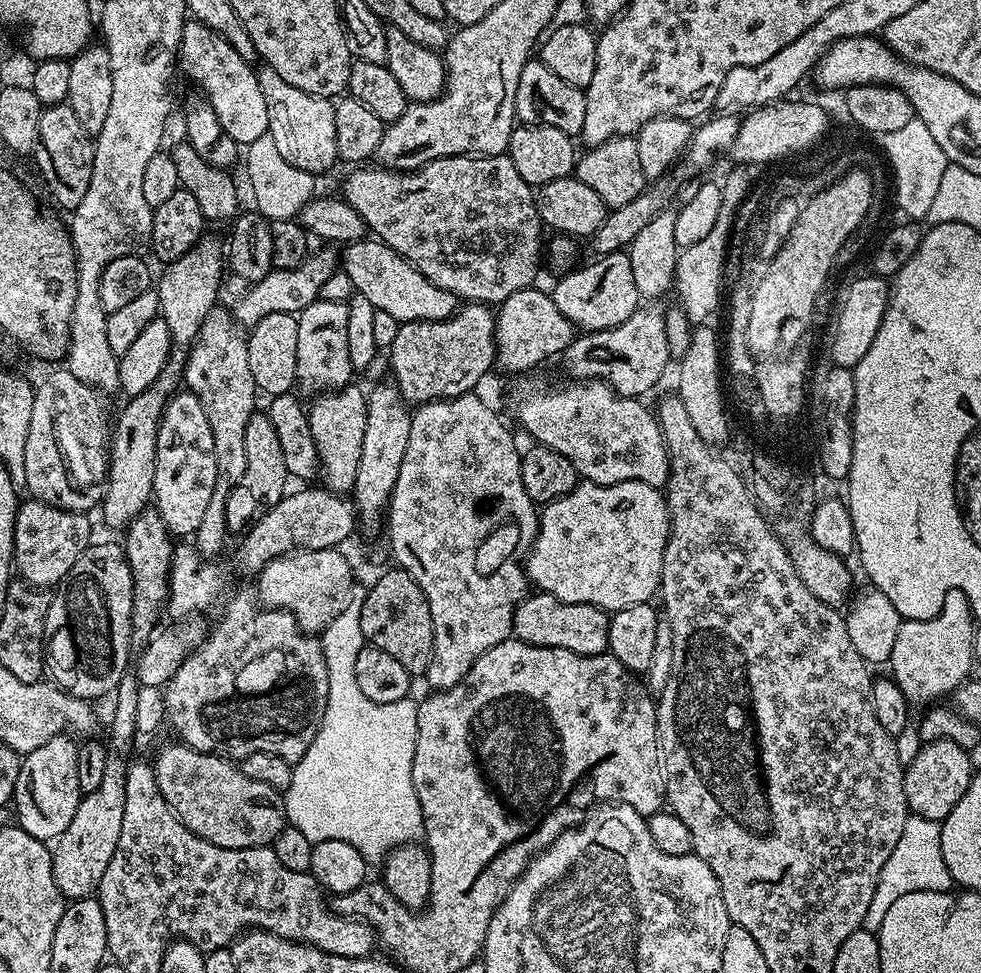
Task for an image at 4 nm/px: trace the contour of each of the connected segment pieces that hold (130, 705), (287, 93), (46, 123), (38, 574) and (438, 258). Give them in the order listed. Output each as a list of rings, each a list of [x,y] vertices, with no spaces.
[[[125,674],[114,693],[116,705],[112,708],[112,721],[108,724],[108,757],[106,770],[102,773],[102,783],[98,790],[83,793],[78,810],[74,810],[74,818],[70,818],[70,826],[66,826],[51,849],[54,882],[58,882],[58,890],[69,901],[85,900],[99,889],[102,874],[106,874],[106,866],[110,866],[110,858],[114,858],[118,834],[122,834],[122,814],[126,814],[128,765],[133,755],[132,739],[138,736],[134,718],[139,690],[137,677]]]
[[[264,66],[256,73],[258,86],[266,98],[268,133],[274,138],[278,151],[290,167],[320,174],[338,160],[338,137],[334,134],[335,103],[327,96],[306,94],[298,86],[290,86],[275,70]]]
[[[68,103],[47,105],[40,113],[38,122],[38,147],[34,153],[36,164],[44,175],[53,198],[67,210],[75,210],[78,202],[86,195],[90,187],[90,174],[94,170],[94,150],[96,145],[93,137],[78,122],[74,110]]]
[[[25,499],[16,509],[16,521],[14,522],[14,542],[12,543],[12,558],[15,571],[19,579],[32,585],[33,588],[52,590],[66,578],[70,566],[78,562],[81,554],[88,549],[92,536],[92,524],[89,517],[82,512],[62,510],[58,506],[50,506],[41,500]]]
[[[508,155],[502,156],[447,156],[437,160],[429,160],[427,164],[417,168],[414,172],[393,172],[391,168],[375,166],[360,166],[344,180],[343,199],[350,207],[361,215],[367,224],[367,231],[375,239],[381,240],[386,246],[393,248],[398,255],[406,258],[424,277],[434,286],[442,286],[442,290],[450,290],[457,298],[464,302],[475,302],[489,306],[499,306],[503,300],[510,298],[510,294],[518,294],[518,290],[531,288],[537,283],[536,271],[540,268],[540,254],[542,258],[542,244],[540,248],[540,232],[542,225],[540,215],[536,209],[536,192],[533,185],[522,182],[522,174],[514,170],[514,162],[510,162]]]

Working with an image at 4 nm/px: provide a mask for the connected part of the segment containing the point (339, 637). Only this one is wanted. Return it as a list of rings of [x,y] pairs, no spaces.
[[[353,595],[346,610],[342,610],[342,614],[338,614],[338,618],[334,618],[334,622],[330,622],[330,626],[319,633],[322,654],[326,654],[326,714],[314,742],[310,742],[310,750],[306,750],[306,754],[295,761],[290,786],[282,795],[288,824],[302,830],[312,845],[331,840],[350,842],[350,846],[354,846],[364,860],[380,862],[391,848],[419,841],[424,831],[422,806],[412,781],[414,746],[418,734],[418,704],[412,698],[379,704],[370,702],[370,698],[362,694],[354,678],[354,662],[366,646],[360,621],[363,601],[363,595]]]

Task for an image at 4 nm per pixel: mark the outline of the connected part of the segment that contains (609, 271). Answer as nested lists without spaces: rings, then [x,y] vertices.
[[[627,251],[611,252],[591,262],[593,264],[585,268],[576,266],[565,271],[559,277],[561,280],[557,282],[556,289],[550,292],[554,306],[566,314],[573,326],[584,332],[597,332],[618,326],[626,322],[626,318],[630,318],[630,314],[634,314],[642,304]]]

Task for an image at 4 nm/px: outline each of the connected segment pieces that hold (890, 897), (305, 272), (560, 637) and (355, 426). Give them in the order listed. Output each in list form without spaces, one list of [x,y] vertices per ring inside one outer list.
[[[909,815],[893,853],[879,872],[878,884],[875,886],[870,907],[863,918],[862,930],[879,933],[886,911],[890,910],[893,902],[898,902],[898,899],[905,894],[949,892],[953,886],[952,875],[946,866],[945,859],[942,858],[941,823],[937,820]]]
[[[324,246],[321,252],[313,251],[308,257],[291,270],[277,268],[266,274],[258,283],[251,285],[248,293],[234,307],[235,323],[245,329],[252,329],[266,314],[282,314],[291,312],[298,314],[306,306],[310,306],[318,298],[319,288],[331,275],[338,271],[338,256],[331,252],[331,247]]]
[[[537,591],[525,596],[522,603],[516,607],[512,636],[530,646],[574,650],[574,654],[583,656],[602,656],[608,652],[609,619],[609,613],[598,606],[578,602],[563,604],[549,592]]]
[[[349,382],[342,388],[321,392],[311,405],[307,405],[308,425],[318,450],[320,466],[318,476],[323,487],[337,494],[351,493],[354,478],[358,478],[358,462],[362,458],[362,441],[366,434],[366,406],[368,397],[365,389],[355,388]]]

